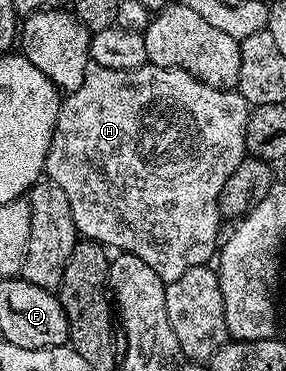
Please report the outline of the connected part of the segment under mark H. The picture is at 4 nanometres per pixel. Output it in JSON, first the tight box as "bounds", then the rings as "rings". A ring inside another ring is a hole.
{"bounds":[46,63,252,282],"rings":[[[88,63],[85,78],[77,90],[66,93],[65,99],[60,103],[57,122],[53,130],[53,142],[49,146],[47,155],[46,179],[52,180],[61,190],[65,190],[69,198],[69,210],[73,210],[75,231],[80,237],[95,240],[111,250],[128,252],[141,262],[149,262],[153,270],[164,282],[181,278],[185,270],[202,268],[207,260],[216,255],[217,245],[220,243],[219,220],[219,195],[225,190],[225,182],[229,182],[229,174],[237,170],[247,151],[247,120],[251,117],[252,109],[245,97],[238,90],[229,88],[214,88],[180,68],[162,68],[156,64],[143,64],[133,70],[109,70],[105,66]]]}

